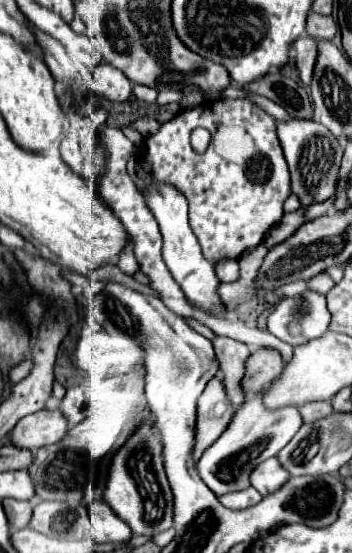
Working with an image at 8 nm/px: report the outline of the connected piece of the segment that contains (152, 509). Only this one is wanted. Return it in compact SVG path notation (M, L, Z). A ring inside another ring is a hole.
M141 423L135 433L117 449L109 465L109 479L103 499L109 507L129 523L135 535L155 537L173 525L173 493L163 467L163 445L155 425Z

